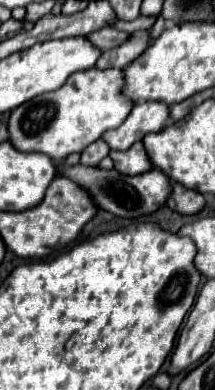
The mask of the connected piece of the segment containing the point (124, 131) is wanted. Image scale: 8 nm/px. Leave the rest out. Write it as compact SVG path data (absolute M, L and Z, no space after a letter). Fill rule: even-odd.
M138 102L126 122L114 130L108 130L102 138L112 150L126 150L146 134L164 130L168 126L168 118L170 108L166 102Z

